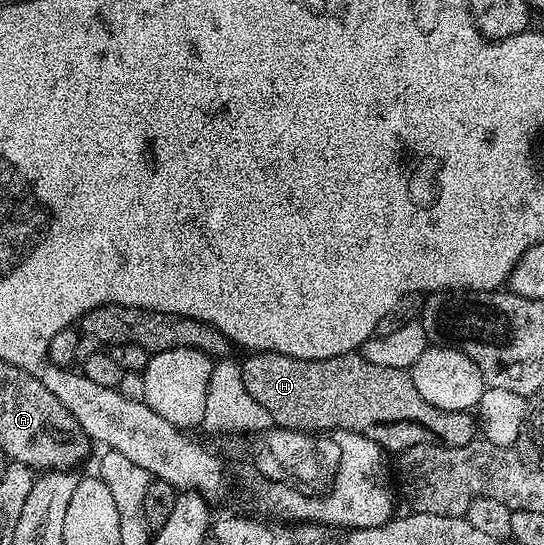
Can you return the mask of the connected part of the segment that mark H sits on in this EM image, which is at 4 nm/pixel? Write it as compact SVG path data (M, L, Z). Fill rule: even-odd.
M252 352L247 357L239 363L242 382L250 396L266 412L270 412L273 423L281 430L336 430L345 434L361 434L381 446L385 452L399 452L407 450L409 446L462 448L462 444L470 444L477 437L478 426L469 411L443 410L434 408L434 404L426 404L426 400L418 396L418 388L414 388L409 371L370 364L363 353L353 352L326 360L298 360L294 356L282 356L274 352Z

